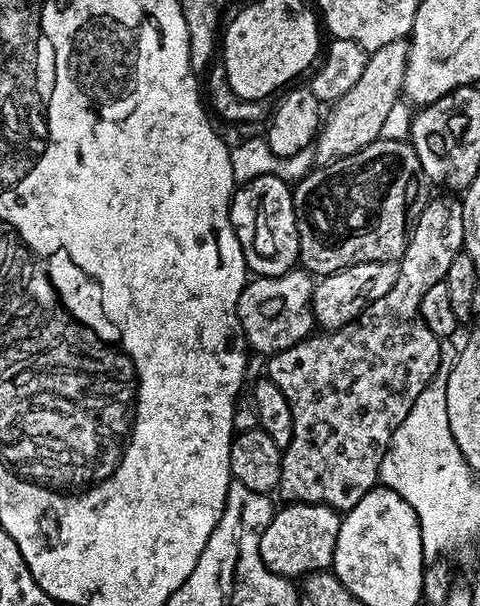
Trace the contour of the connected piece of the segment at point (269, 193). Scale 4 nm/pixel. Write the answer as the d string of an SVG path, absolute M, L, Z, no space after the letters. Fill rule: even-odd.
M264 175L238 186L229 205L229 216L235 229L235 237L239 237L239 245L243 249L246 268L254 276L286 275L298 266L301 250L293 204L293 187L284 179Z

